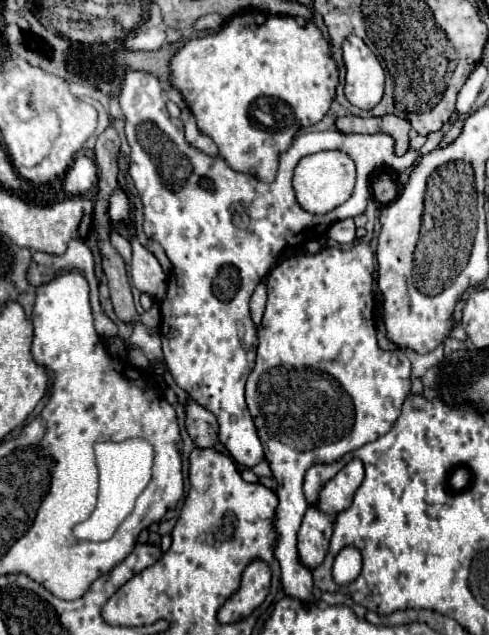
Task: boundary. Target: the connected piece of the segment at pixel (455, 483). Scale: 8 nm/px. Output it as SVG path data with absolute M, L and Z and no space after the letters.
M458 469L458 471L452 475L452 479L450 479L450 487L454 487L456 491L460 491L462 487L468 485L468 479L470 479L468 471L466 471L466 469Z

